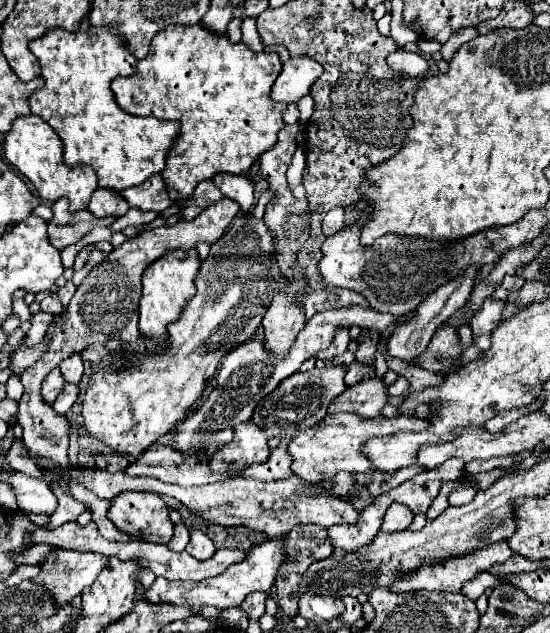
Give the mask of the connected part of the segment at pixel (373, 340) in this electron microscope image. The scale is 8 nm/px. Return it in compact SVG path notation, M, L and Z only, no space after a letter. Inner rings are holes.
M371 330L371 338L359 344L359 350L355 352L359 362L363 362L363 364L373 364L375 362L375 344L377 344L377 338L379 338L379 332Z

